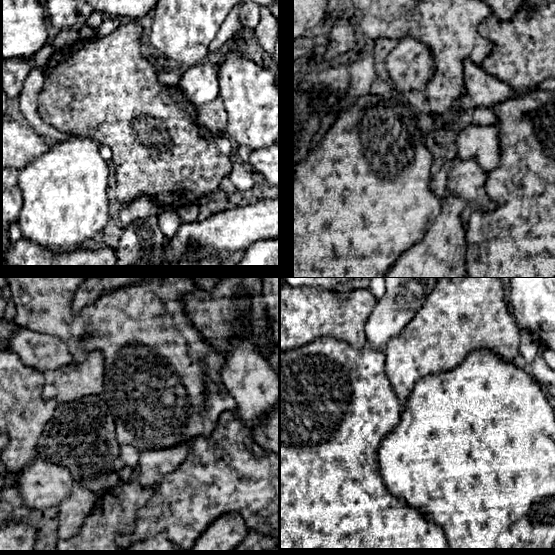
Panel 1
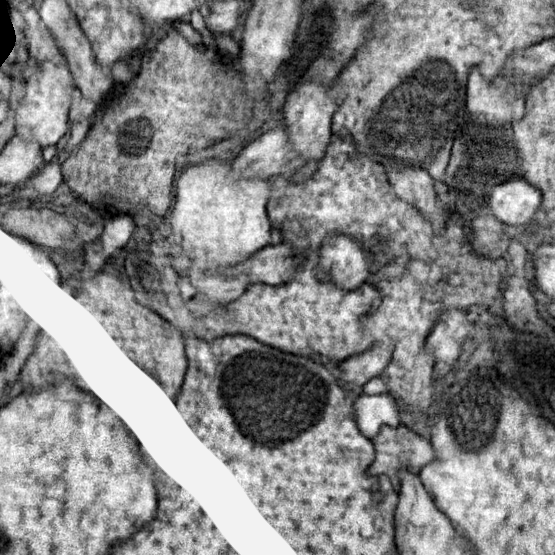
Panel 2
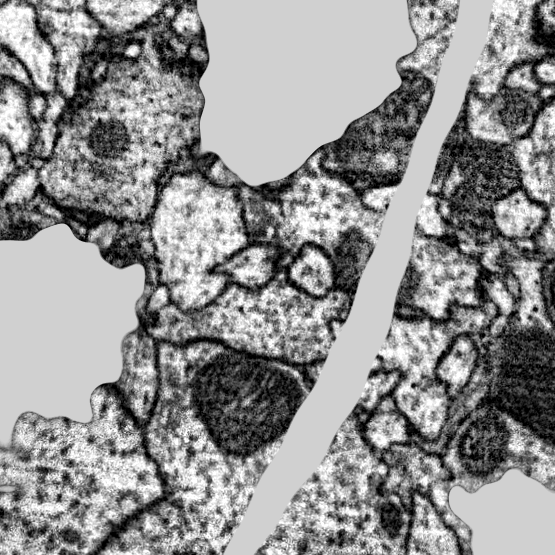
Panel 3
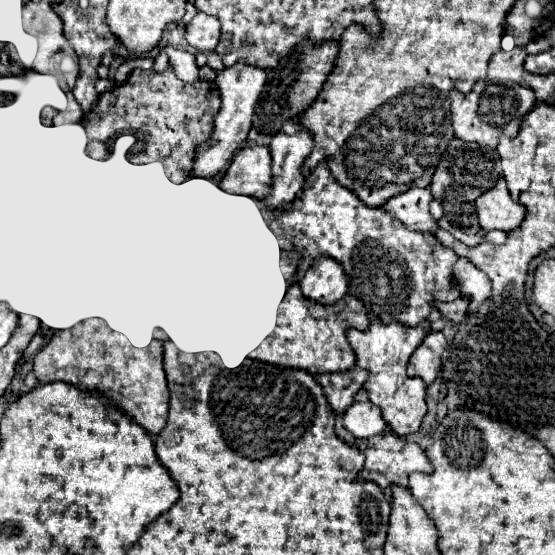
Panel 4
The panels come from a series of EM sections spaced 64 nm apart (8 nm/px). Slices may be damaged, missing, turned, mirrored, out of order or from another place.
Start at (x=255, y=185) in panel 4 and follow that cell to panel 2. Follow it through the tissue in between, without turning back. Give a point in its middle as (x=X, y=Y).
(x=271, y=155)

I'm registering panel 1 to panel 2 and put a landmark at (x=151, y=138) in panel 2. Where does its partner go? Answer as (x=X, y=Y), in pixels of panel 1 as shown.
(x=137, y=133)

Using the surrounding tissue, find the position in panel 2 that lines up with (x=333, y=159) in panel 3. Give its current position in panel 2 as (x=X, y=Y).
(x=360, y=150)

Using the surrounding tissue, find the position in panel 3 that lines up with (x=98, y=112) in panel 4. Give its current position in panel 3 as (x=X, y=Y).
(x=80, y=105)

